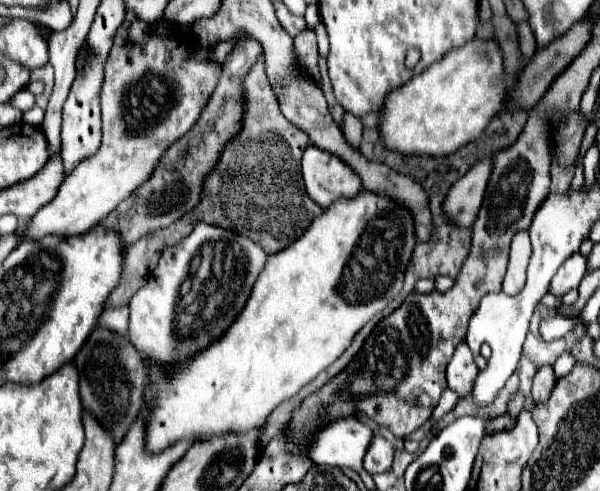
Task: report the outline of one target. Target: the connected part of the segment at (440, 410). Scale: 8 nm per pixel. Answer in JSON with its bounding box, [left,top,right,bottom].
[432,389,460,421]

